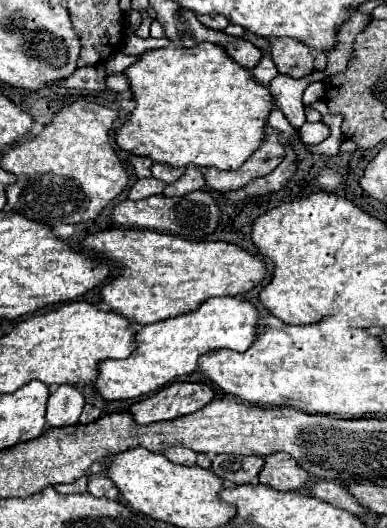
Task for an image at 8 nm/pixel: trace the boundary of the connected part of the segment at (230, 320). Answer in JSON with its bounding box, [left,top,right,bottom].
[96,296,260,400]

